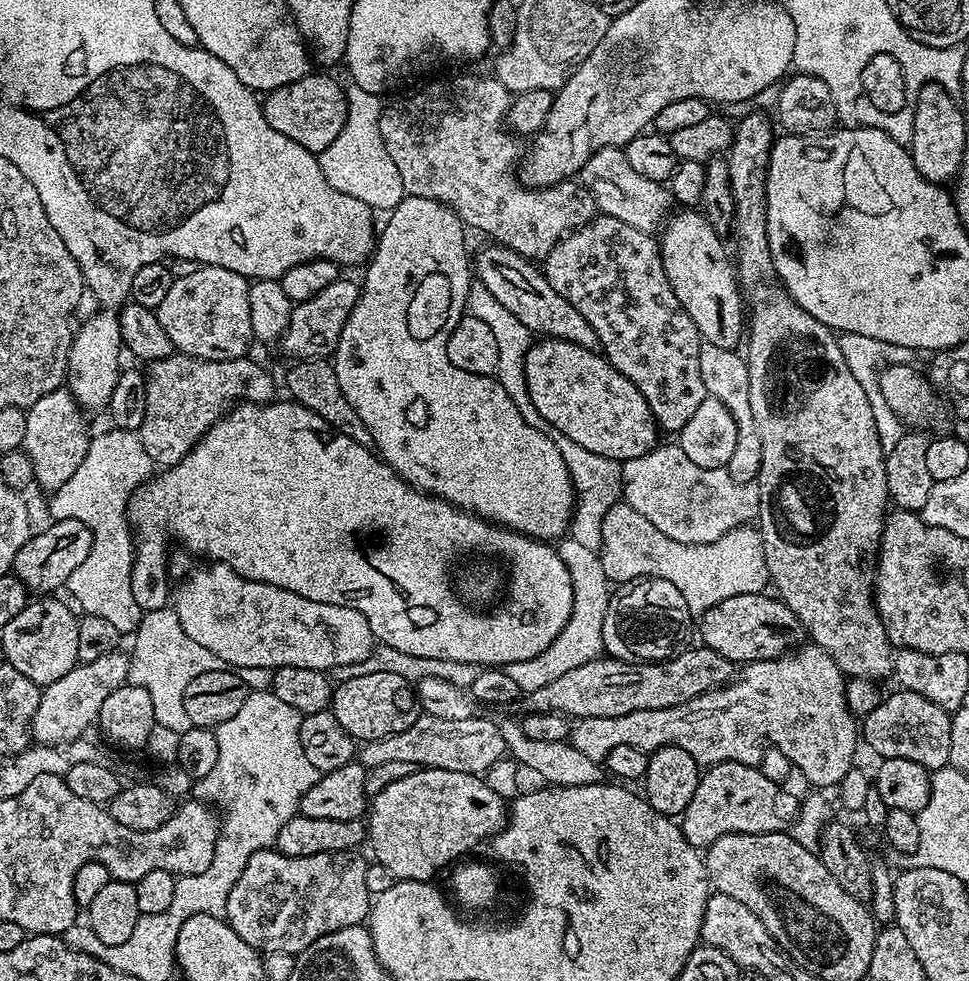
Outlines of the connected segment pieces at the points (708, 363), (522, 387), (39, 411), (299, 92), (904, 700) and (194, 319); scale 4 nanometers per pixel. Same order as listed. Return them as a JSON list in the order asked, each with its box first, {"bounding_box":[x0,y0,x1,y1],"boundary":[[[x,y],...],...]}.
[{"bounding_box":[698,343,762,484],"boundary":[[[701,343],[698,366],[702,373],[702,386],[706,386],[711,399],[722,402],[730,410],[738,430],[738,442],[734,442],[734,455],[730,457],[727,470],[736,483],[751,484],[760,475],[762,466],[762,438],[758,438],[758,425],[754,423],[754,413],[750,407],[750,370],[748,361],[739,351],[722,346]]]},{"bounding_box":[466,282,553,433],"boundary":[[[479,282],[473,283],[468,289],[466,308],[471,316],[482,318],[482,322],[490,326],[490,331],[493,332],[494,339],[498,342],[498,366],[494,379],[500,383],[502,390],[506,390],[506,394],[510,394],[510,402],[518,406],[518,414],[526,418],[529,426],[534,426],[534,430],[551,433],[553,429],[550,422],[546,422],[546,418],[538,414],[538,406],[530,402],[530,392],[526,386],[524,356],[534,343],[534,333],[526,326],[522,326],[522,322],[518,322],[518,318],[514,318],[514,314],[510,314],[510,310],[506,310],[506,306],[502,306],[502,302],[498,302],[498,298],[494,298],[494,294],[490,294],[490,290],[486,290],[486,286],[482,286]]]},{"bounding_box":[23,386,90,494],"boundary":[[[64,386],[38,398],[38,402],[34,402],[34,406],[27,409],[27,414],[23,451],[27,452],[34,466],[36,484],[44,487],[45,493],[51,494],[66,486],[74,470],[82,466],[82,458],[86,458],[90,432],[84,429],[84,424],[80,421],[80,405]]]},{"bounding_box":[262,74,348,154],"boundary":[[[309,74],[290,82],[286,86],[276,88],[263,97],[262,107],[264,117],[278,134],[286,134],[298,146],[306,150],[319,154],[342,134],[342,126],[348,121],[348,97],[345,89],[340,89],[340,84],[336,80],[331,80],[331,75],[320,74],[315,76]]]},{"bounding_box":[862,690,952,770],"boundary":[[[896,690],[893,696],[885,695],[879,706],[873,710],[872,713],[863,717],[862,720],[862,740],[869,744],[874,751],[877,752],[877,757],[889,760],[890,758],[906,758],[910,762],[918,762],[923,768],[935,770],[938,768],[949,767],[948,759],[950,758],[950,722],[952,721],[951,715],[945,709],[934,706],[934,702],[930,702],[926,698],[922,698],[922,694],[914,694],[913,692],[906,692],[903,690]]]},{"bounding_box":[154,264,254,360],"boundary":[[[209,264],[201,266],[193,275],[187,275],[186,278],[173,279],[162,306],[154,310],[158,322],[162,322],[162,330],[166,330],[166,338],[170,338],[173,349],[177,353],[199,360],[238,360],[247,357],[248,347],[254,344],[250,326],[249,283],[248,277],[234,270]]]}]

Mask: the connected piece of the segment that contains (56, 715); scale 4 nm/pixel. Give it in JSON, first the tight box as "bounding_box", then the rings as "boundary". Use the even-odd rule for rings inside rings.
{"bounding_box":[30,650,129,744],"boundary":[[[117,650],[106,654],[106,658],[97,658],[95,662],[77,663],[70,674],[62,674],[58,682],[47,685],[41,691],[40,705],[32,719],[30,736],[40,744],[68,744],[76,740],[88,727],[97,723],[102,702],[114,690],[122,687],[128,679],[129,657]]]}

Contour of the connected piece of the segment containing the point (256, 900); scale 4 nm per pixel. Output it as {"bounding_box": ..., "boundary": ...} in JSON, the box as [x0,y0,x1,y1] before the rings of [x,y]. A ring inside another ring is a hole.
{"bounding_box":[223,850,373,958],"boundary":[[[275,850],[255,852],[246,862],[246,870],[242,870],[242,878],[234,882],[224,903],[223,915],[233,930],[251,948],[261,953],[285,952],[288,958],[295,957],[306,946],[318,942],[326,934],[334,930],[349,928],[355,924],[364,924],[372,907],[373,897],[366,890],[367,859],[360,857],[359,851],[327,852],[326,854],[310,854],[306,858],[290,858]]]}

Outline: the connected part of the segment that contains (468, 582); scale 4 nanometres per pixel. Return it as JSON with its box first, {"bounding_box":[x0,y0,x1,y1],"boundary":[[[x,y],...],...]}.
{"bounding_box":[127,399,574,666],"boundary":[[[273,399],[266,404],[241,402],[229,407],[216,425],[189,450],[186,458],[165,467],[161,476],[153,475],[133,492],[128,500],[127,515],[129,525],[134,529],[130,586],[141,613],[152,612],[169,603],[168,536],[177,536],[190,551],[197,552],[200,556],[209,556],[209,561],[230,566],[242,578],[302,594],[302,598],[310,598],[310,602],[326,602],[358,610],[358,614],[370,622],[372,635],[379,643],[402,650],[403,653],[423,658],[452,659],[454,662],[477,666],[505,666],[532,659],[551,646],[566,626],[574,602],[568,568],[551,543],[521,536],[510,528],[482,520],[453,504],[411,488],[373,449],[358,446],[354,438],[346,438],[346,434],[335,432],[327,422],[318,418],[318,414],[306,410],[306,406],[297,404],[295,400],[280,399]]]}

